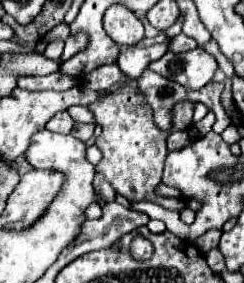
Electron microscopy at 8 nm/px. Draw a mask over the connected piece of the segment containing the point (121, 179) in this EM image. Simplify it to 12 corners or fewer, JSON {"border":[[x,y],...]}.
{"border":[[139,87],[89,105],[101,137],[95,167],[129,201],[161,197],[167,137],[193,123],[179,101],[163,133]]}

